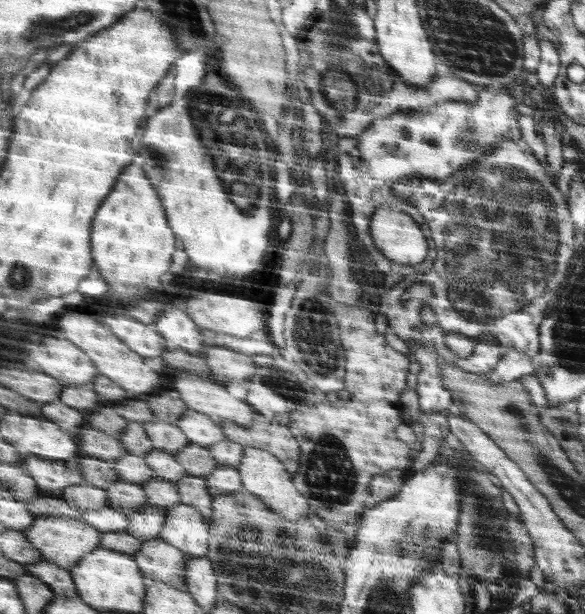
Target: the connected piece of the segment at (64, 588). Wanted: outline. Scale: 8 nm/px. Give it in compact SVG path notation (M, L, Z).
M49 561L26 567L28 567L28 574L40 577L59 597L79 598L81 596L71 569L60 567L58 564Z

